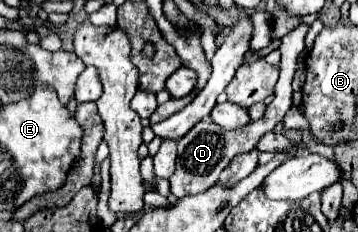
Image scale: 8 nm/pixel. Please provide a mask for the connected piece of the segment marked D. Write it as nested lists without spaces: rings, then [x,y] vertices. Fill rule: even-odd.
[[[299,25],[297,29],[293,29],[291,33],[287,33],[283,39],[281,39],[281,73],[279,73],[279,81],[275,85],[275,97],[273,101],[267,105],[265,109],[265,115],[257,121],[249,121],[247,125],[239,127],[239,129],[233,129],[233,131],[227,131],[215,123],[207,123],[207,121],[201,121],[199,125],[195,125],[185,137],[181,137],[177,141],[179,145],[179,157],[177,157],[177,169],[175,173],[171,175],[169,183],[171,183],[171,193],[173,195],[195,195],[195,193],[201,193],[209,187],[213,187],[219,179],[219,173],[231,163],[231,159],[239,153],[247,153],[251,151],[259,139],[273,131],[273,127],[277,123],[281,123],[281,119],[285,117],[285,113],[289,111],[291,107],[291,95],[293,95],[293,89],[291,89],[291,81],[293,81],[293,75],[295,75],[295,59],[297,55],[305,49],[303,45],[303,39],[305,39],[305,33],[307,33],[307,25]]]

